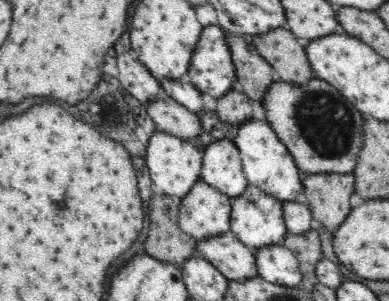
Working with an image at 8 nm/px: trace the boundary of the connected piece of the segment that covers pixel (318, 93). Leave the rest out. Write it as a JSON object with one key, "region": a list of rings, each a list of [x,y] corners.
{"region":[[[318,77],[306,84],[278,80],[270,85],[262,99],[265,121],[288,148],[294,164],[308,174],[350,173],[362,149],[364,115],[338,89]]]}

